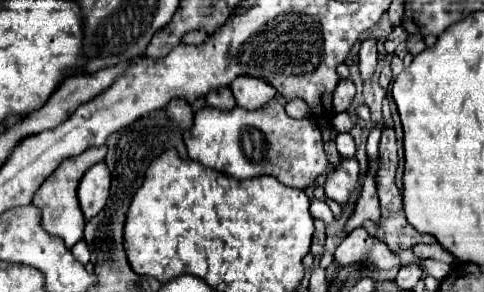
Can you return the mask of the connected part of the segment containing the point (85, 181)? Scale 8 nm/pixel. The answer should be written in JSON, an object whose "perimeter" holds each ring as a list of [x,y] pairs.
{"perimeter":[[[103,162],[93,164],[83,174],[77,196],[79,196],[83,216],[87,220],[93,218],[105,206],[109,198],[109,186],[111,186],[111,174],[107,172],[107,166]]]}

